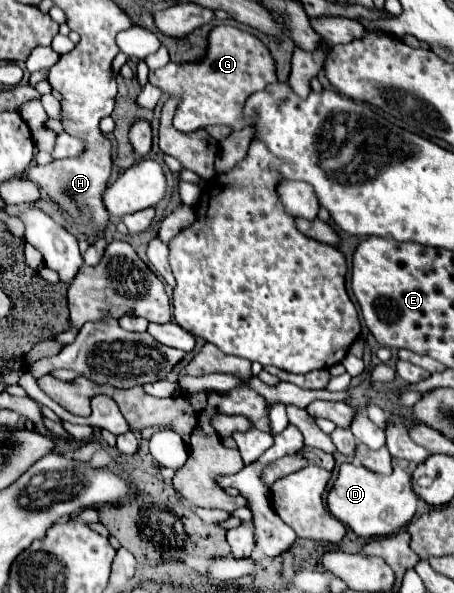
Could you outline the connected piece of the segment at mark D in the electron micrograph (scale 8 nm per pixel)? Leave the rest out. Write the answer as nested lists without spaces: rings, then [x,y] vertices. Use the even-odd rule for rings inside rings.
[[[394,460],[394,472],[390,476],[380,476],[364,470],[364,466],[354,466],[348,462],[342,464],[338,478],[326,498],[328,510],[360,538],[380,538],[396,534],[400,528],[410,524],[418,506],[416,494],[410,486],[410,474],[406,472],[408,466],[410,462]]]

